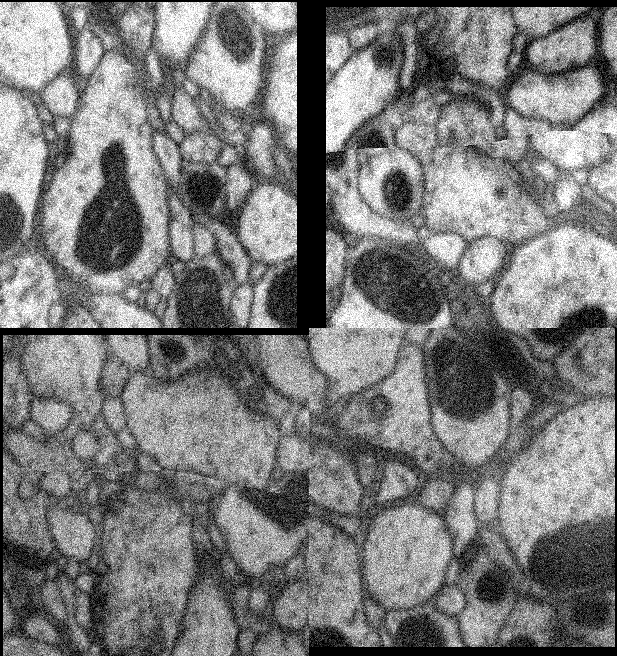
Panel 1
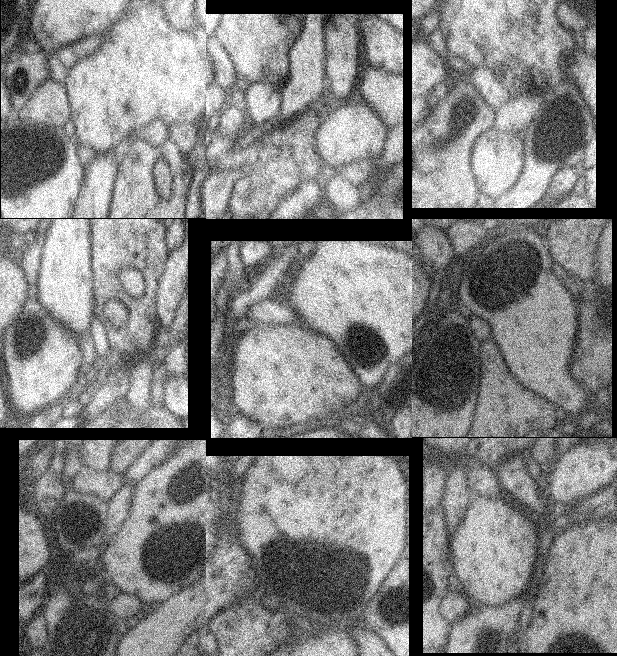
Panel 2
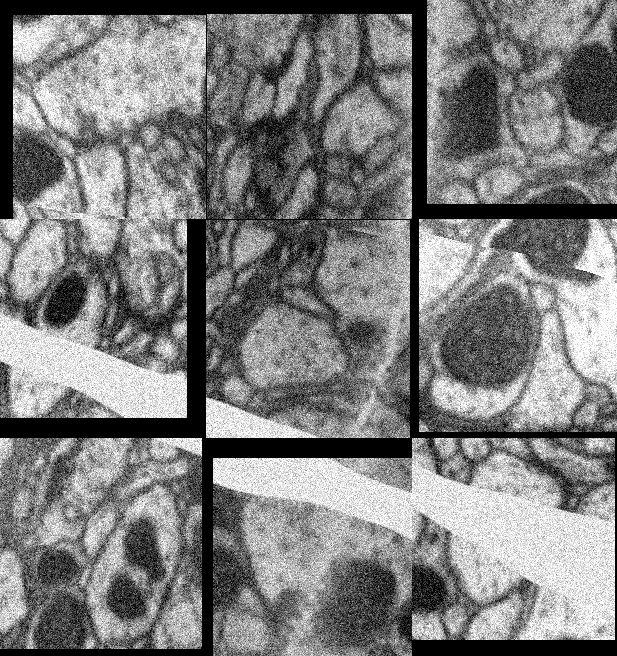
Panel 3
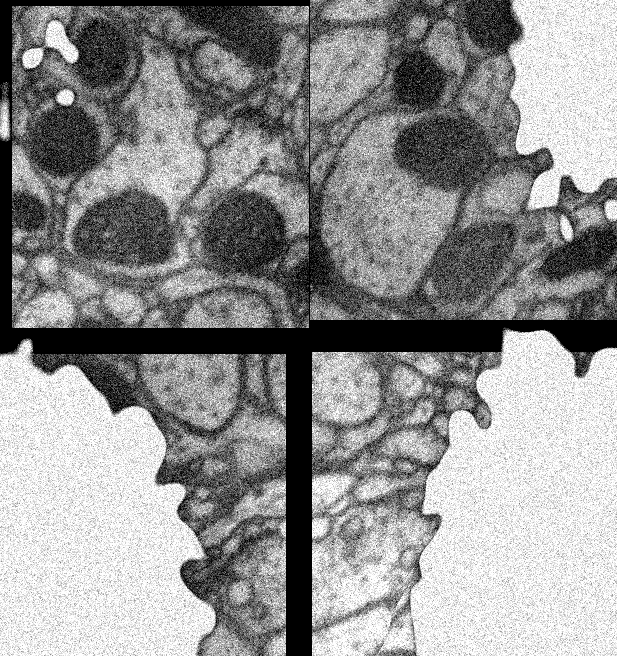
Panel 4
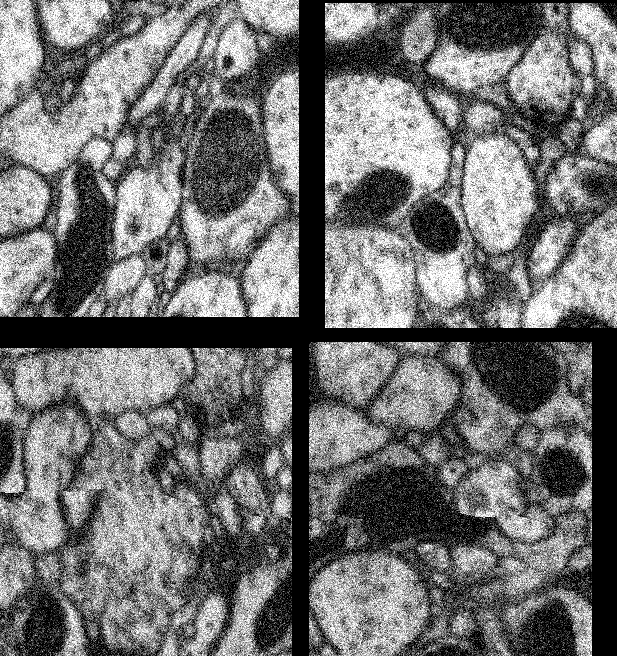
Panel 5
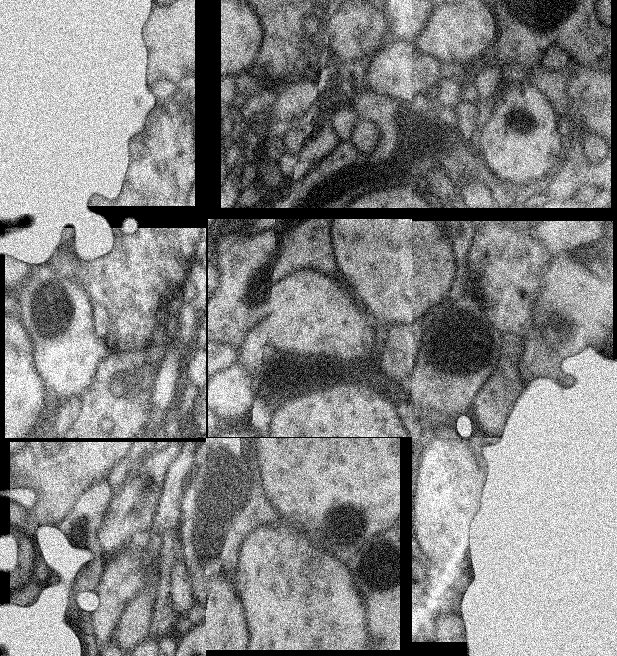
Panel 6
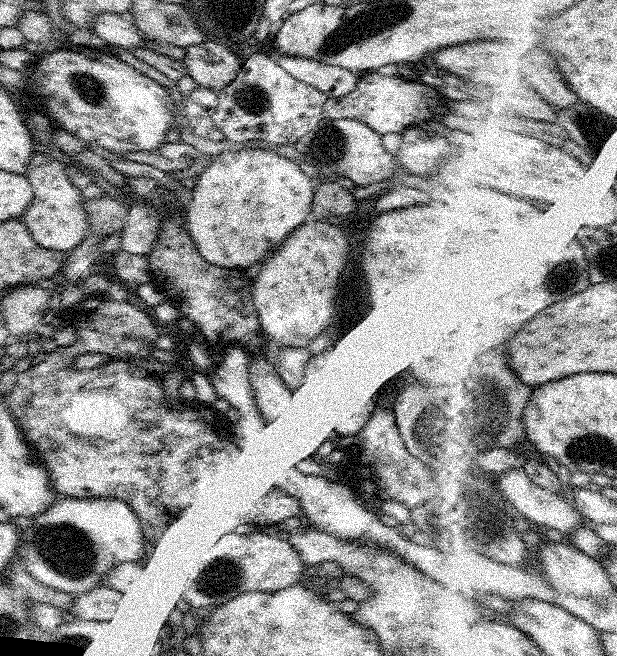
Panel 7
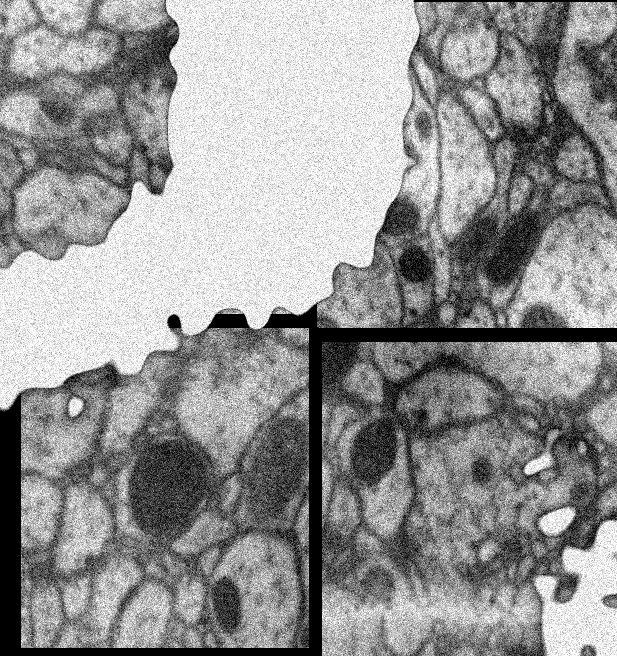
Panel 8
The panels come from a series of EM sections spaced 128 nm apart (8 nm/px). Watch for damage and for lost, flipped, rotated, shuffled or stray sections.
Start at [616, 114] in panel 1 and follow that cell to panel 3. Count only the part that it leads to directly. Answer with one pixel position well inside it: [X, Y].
[355, 124]

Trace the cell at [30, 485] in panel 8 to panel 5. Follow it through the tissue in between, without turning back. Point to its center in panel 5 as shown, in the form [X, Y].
[17, 201]

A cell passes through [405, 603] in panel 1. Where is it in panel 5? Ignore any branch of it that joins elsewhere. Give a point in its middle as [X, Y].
[501, 193]

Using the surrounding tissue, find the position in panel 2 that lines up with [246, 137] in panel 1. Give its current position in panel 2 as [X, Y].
[42, 466]

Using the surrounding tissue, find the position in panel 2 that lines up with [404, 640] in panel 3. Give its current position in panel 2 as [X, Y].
[377, 617]

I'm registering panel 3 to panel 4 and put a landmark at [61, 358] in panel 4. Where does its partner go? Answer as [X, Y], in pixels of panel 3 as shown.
[485, 128]

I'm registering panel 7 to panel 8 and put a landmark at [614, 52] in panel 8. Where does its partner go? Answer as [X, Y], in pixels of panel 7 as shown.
[345, 8]

